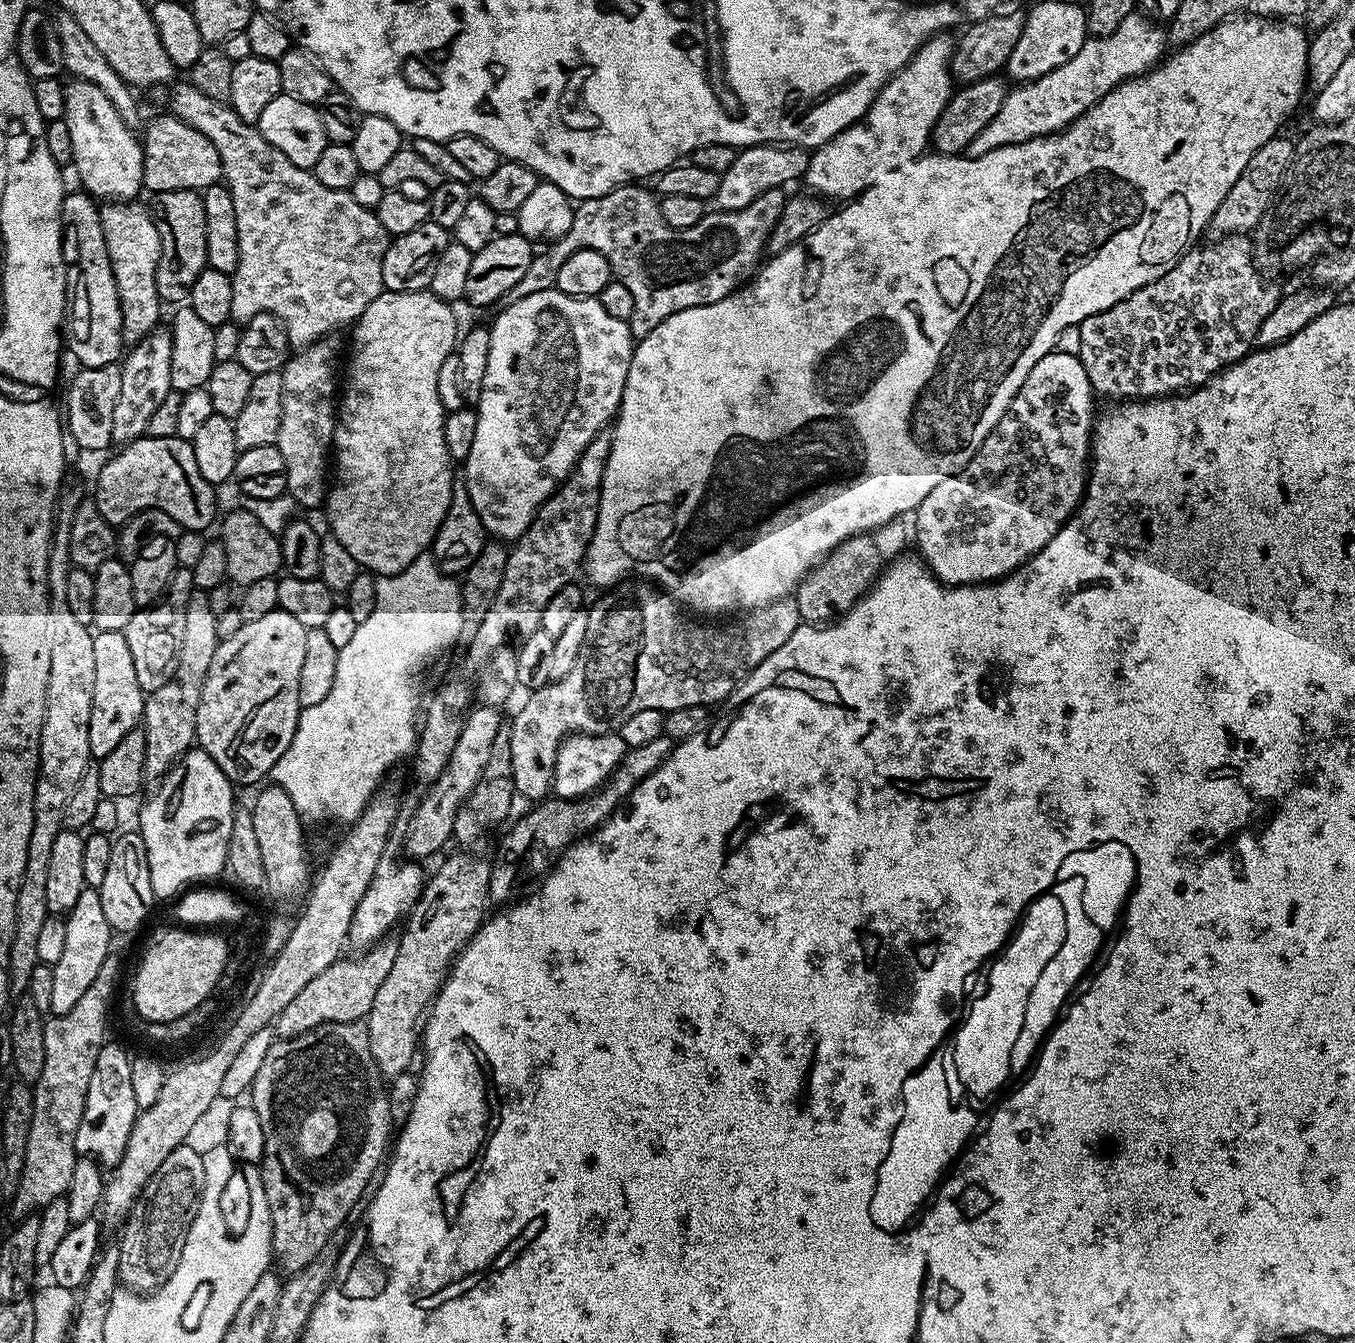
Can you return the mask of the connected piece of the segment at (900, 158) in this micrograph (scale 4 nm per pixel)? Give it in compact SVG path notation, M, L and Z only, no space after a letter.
M948 34L931 36L912 55L912 61L886 81L862 119L809 155L808 169L802 177L803 183L808 183L809 193L829 201L847 202L878 182L878 178L890 174L890 170L898 170L898 166L906 166L906 162L925 155L938 114L946 110L954 91L954 40L950 37Z

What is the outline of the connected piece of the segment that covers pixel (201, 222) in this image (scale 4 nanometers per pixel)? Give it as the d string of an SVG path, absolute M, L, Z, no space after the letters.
M174 190L155 193L151 199L152 219L155 220L158 234L162 238L162 254L156 275L158 294L161 301L168 303L169 300L172 306L176 306L189 299L195 279L208 262L204 197L199 191Z

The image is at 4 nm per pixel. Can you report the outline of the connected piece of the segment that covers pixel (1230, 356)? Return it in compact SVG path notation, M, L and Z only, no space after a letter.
M1233 234L1231 236L1221 236L1213 239L1213 244L1208 244L1204 249L1192 246L1187 249L1171 266L1164 268L1162 278L1134 290L1122 302L1110 306L1093 316L1087 316L1080 326L1082 334L1082 346L1080 347L1079 359L1085 367L1086 377L1092 383L1092 391L1097 397L1109 396L1112 402L1127 402L1130 400L1151 400L1157 396L1171 396L1183 393L1193 386L1205 384L1210 377L1221 372L1230 364L1235 364L1243 356L1247 356L1253 351L1254 341L1262 322L1266 322L1266 317L1270 315L1270 310L1280 301L1281 293L1275 292L1272 288L1267 288L1265 277L1256 269L1256 262L1252 259L1252 240L1244 234Z

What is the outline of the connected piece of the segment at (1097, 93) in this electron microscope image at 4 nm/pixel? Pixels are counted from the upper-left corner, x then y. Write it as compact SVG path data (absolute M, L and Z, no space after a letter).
M1143 14L1126 17L1109 36L1092 36L1085 40L1082 50L1078 50L1070 62L1062 62L1062 66L1050 70L1050 74L1042 74L1037 80L1017 83L1016 88L1008 91L1006 102L1002 102L998 114L990 118L990 126L970 142L967 155L990 154L990 150L1002 146L1014 146L1018 142L1049 136L1051 132L1061 132L1122 81L1133 80L1155 67L1165 55L1164 44L1165 29Z

